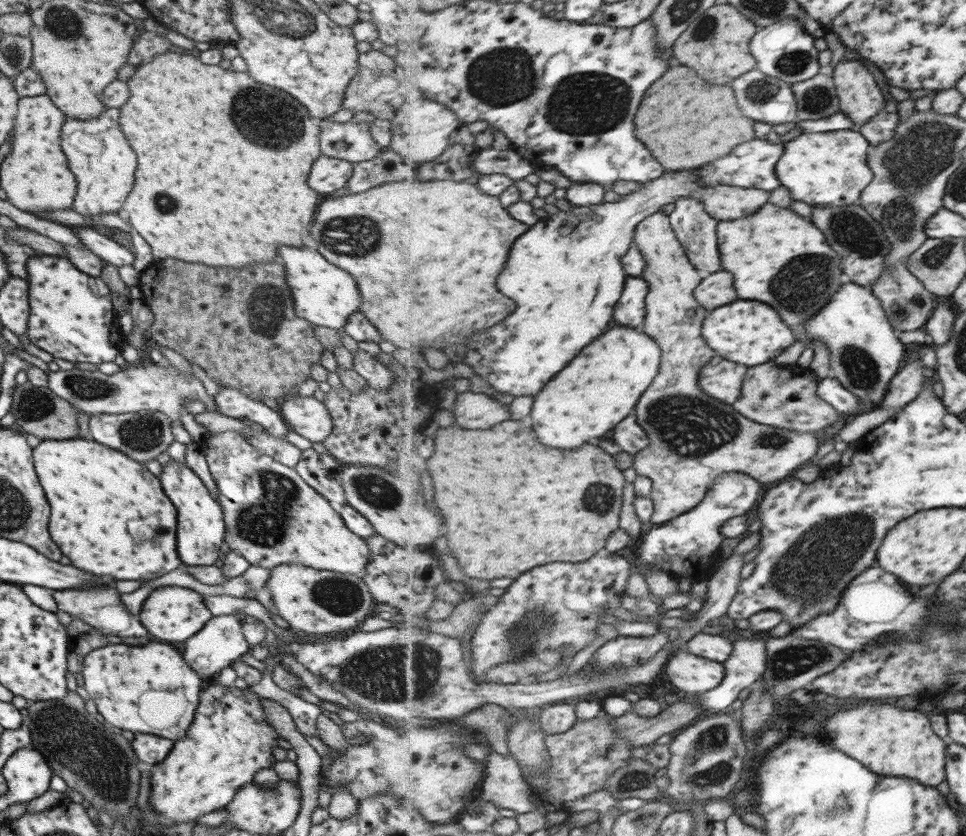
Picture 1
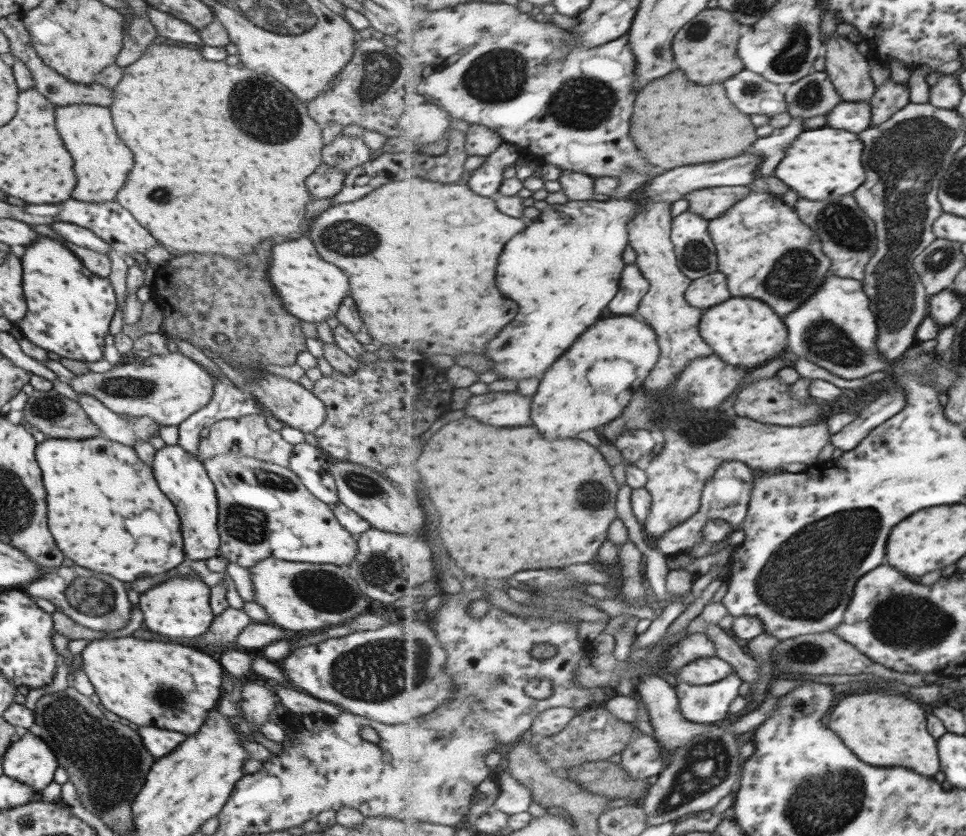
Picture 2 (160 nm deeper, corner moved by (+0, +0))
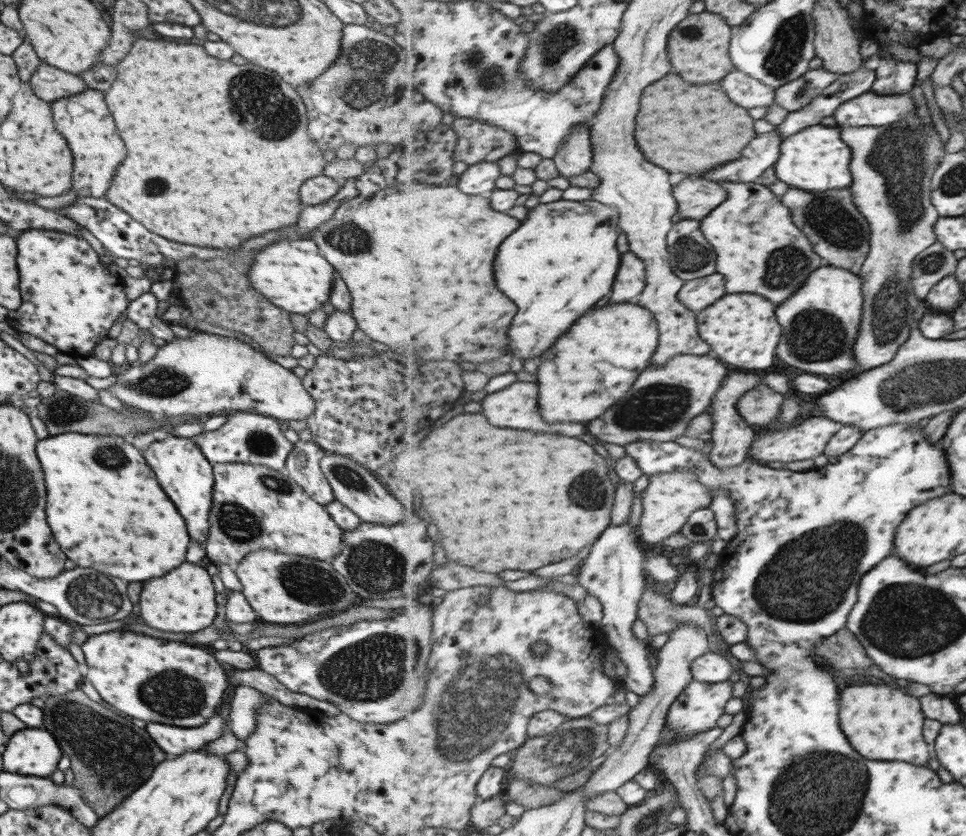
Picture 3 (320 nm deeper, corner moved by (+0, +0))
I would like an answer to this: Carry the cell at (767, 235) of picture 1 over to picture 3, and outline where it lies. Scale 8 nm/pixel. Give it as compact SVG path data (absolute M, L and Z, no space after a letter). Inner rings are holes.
M721 182L721 186L727 188L729 200L700 221L719 254L717 272L725 274L729 294L765 294L771 302L781 304L801 288L811 272L830 264L817 254L811 239L793 224L791 210L769 188L755 182ZM767 228L775 228L769 238Z

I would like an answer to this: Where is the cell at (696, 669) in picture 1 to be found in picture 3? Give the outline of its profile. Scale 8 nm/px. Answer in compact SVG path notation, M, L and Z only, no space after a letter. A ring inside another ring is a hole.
M716 652L704 654L696 658L692 664L692 673L695 681L720 683L729 681L735 668L725 655Z

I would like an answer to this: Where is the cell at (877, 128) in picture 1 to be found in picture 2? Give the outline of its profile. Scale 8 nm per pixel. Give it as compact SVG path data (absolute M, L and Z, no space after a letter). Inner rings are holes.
M889 78L877 87L871 100L873 124L871 128L882 125L911 102L909 84L900 84Z

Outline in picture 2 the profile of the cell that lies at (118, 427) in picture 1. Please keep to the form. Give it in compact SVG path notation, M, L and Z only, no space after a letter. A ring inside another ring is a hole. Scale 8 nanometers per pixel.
M77 394L77 404L89 417L100 432L100 437L125 446L132 446L137 441L148 441L152 436L159 436L161 426L148 416L126 416L111 412L93 396Z

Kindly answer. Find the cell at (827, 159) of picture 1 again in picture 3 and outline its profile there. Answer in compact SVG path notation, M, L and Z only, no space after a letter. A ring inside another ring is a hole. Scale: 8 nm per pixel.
M821 124L810 126L785 138L781 144L781 158L775 164L779 180L797 186L801 190L833 190L833 188L847 188L853 182L849 164L851 164L851 148L843 142L841 130L837 126L829 127Z

